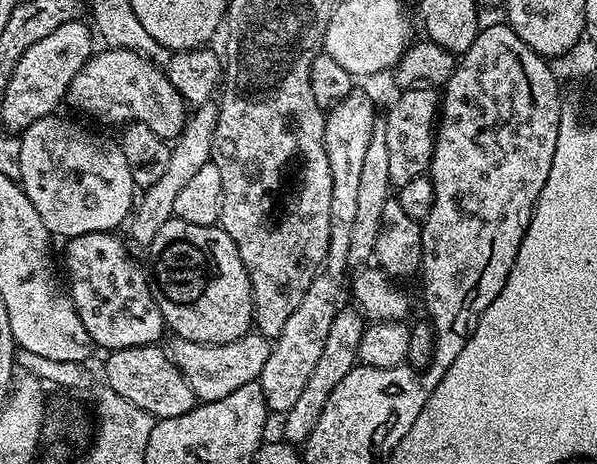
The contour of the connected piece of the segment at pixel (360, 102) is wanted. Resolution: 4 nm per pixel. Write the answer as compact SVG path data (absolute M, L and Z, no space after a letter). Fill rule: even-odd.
M352 91L346 97L334 102L326 114L325 151L329 155L329 171L333 179L333 191L329 203L329 247L323 260L323 266L317 271L309 291L301 298L301 303L289 315L285 327L281 327L278 337L274 338L269 359L261 371L258 383L267 400L268 410L286 415L297 403L317 359L321 359L321 350L329 336L329 327L340 308L339 296L345 293L345 282L349 270L349 242L353 236L353 222L357 212L357 186L361 180L361 170L365 151L369 148L369 139L377 128L375 105L363 93ZM343 280L344 285L343 285Z

